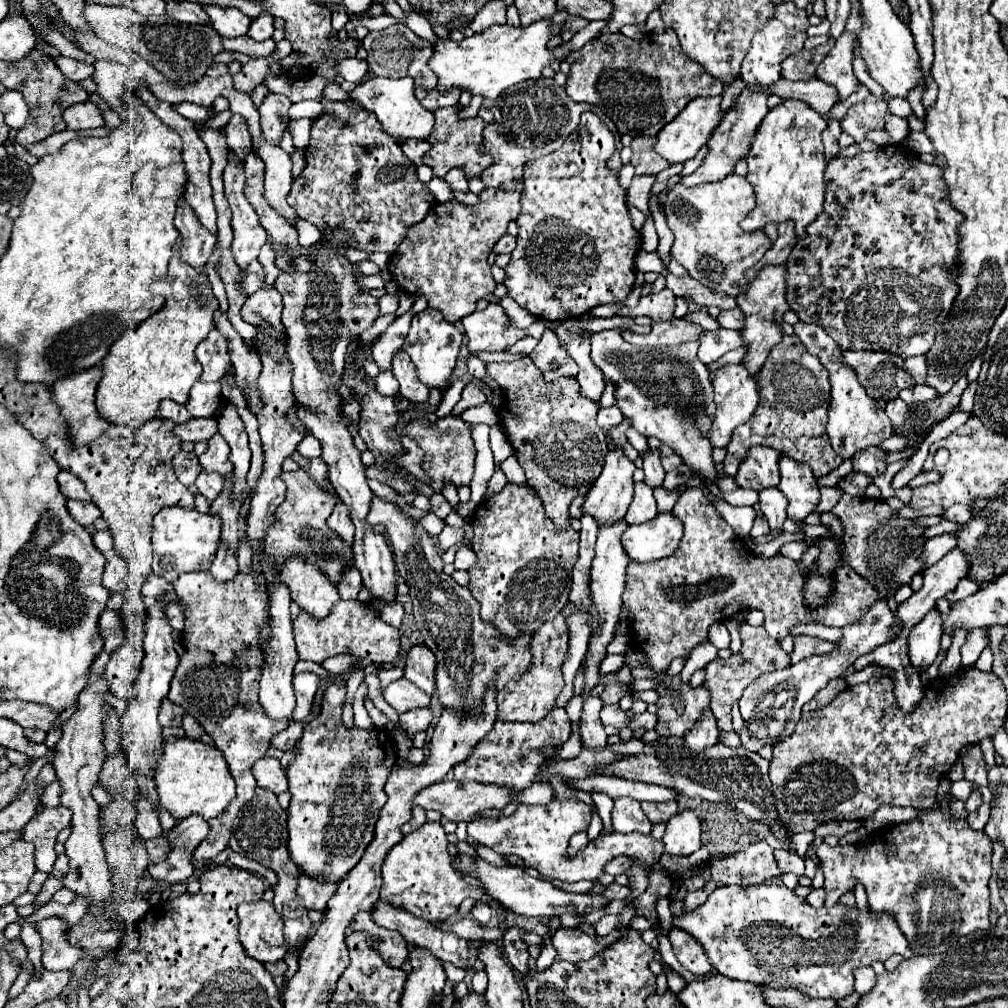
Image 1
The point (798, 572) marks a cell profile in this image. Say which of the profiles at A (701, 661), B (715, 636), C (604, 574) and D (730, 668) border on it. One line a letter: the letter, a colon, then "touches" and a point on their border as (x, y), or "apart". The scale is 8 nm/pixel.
A: touches (695, 647)
B: touches (709, 627)
C: touches (625, 583)
D: touches (769, 634)

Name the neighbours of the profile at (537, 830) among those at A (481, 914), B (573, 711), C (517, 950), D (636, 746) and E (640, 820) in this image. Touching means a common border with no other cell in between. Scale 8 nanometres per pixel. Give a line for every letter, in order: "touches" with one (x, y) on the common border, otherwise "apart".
A: apart
B: apart
C: apart
D: apart
E: touches (632, 831)

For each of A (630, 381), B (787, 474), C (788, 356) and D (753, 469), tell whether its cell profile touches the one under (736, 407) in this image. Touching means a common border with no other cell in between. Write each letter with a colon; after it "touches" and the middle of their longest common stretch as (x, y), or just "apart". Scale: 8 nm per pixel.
A: touches (714, 412)
B: apart
C: touches (751, 415)
D: apart

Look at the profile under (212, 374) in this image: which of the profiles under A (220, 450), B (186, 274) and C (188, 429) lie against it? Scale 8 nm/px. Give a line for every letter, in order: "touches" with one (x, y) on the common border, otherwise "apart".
A: apart
B: touches (196, 356)
C: apart

